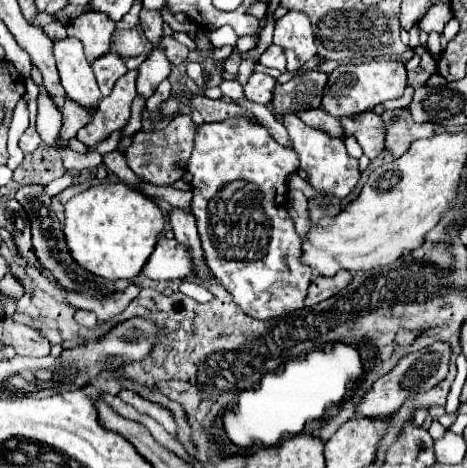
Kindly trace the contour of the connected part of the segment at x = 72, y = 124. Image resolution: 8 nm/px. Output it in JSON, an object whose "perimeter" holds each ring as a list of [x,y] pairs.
{"perimeter":[[[67,100],[63,110],[63,126],[59,132],[59,148],[69,148],[69,140],[75,138],[77,130],[81,130],[81,126],[87,126],[93,118],[93,114],[89,110],[83,110],[81,106],[75,106],[75,102]]]}

